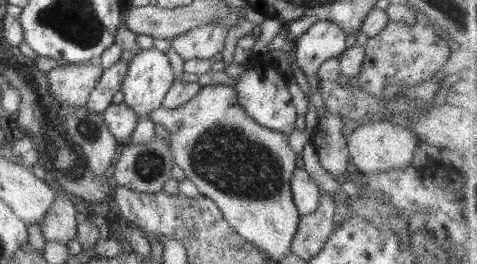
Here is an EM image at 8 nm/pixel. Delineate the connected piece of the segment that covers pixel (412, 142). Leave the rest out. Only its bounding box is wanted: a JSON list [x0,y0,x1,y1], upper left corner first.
[347,120,419,174]

